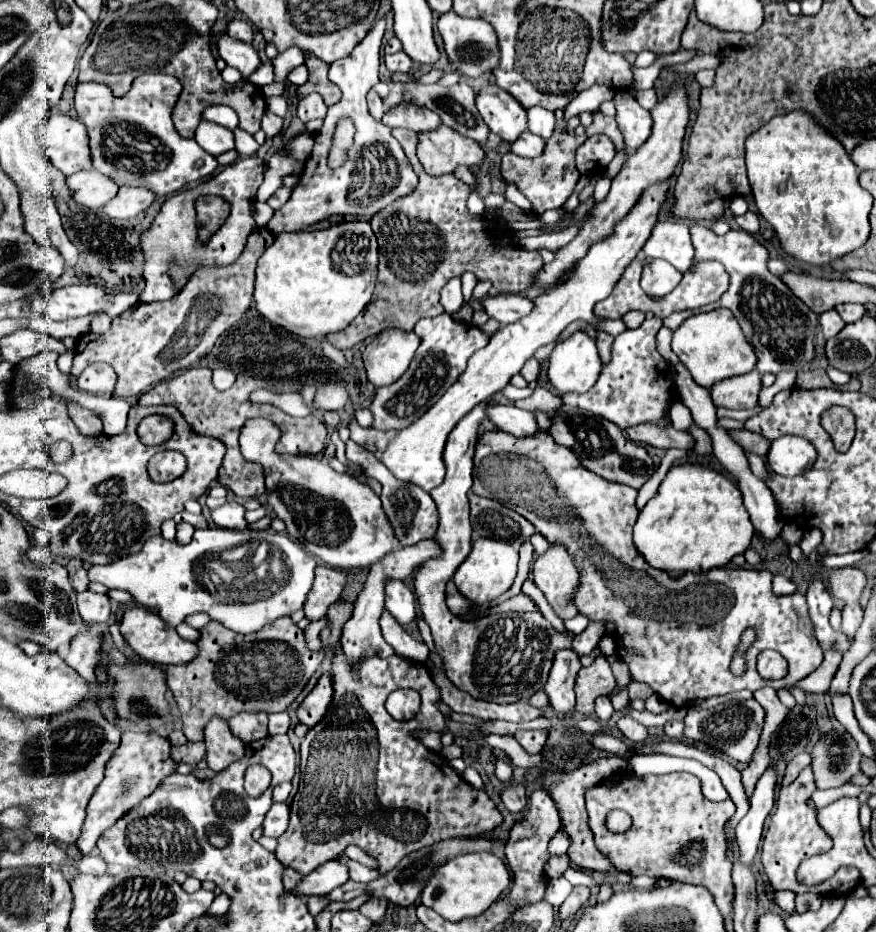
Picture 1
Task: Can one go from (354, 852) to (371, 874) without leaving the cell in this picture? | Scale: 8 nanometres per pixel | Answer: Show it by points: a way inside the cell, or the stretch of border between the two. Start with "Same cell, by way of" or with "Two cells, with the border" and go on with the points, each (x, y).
Two cells, with the border (344, 851), (344, 854), (346, 854), (348, 858), (351, 858), (356, 862), (360, 862), (360, 864), (363, 864), (364, 866), (369, 866), (378, 869)

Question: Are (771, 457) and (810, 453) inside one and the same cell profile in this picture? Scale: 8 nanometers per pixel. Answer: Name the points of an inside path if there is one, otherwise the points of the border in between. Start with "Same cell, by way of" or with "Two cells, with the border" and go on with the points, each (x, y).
Same cell, by way of (795, 454)

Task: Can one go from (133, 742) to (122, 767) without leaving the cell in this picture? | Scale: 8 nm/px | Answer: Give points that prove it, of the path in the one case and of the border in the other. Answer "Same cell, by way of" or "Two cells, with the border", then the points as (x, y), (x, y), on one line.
Same cell, by way of (125, 755)

